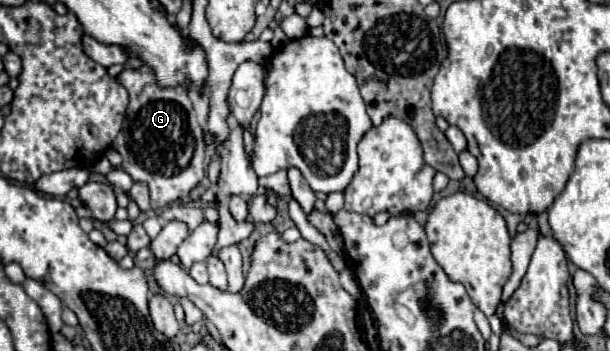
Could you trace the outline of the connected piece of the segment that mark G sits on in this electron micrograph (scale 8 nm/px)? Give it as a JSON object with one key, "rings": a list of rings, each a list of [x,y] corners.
{"rings":[[[146,68],[122,70],[116,80],[128,90],[130,104],[122,126],[124,142],[114,144],[114,148],[122,156],[122,170],[128,172],[134,182],[148,184],[152,210],[160,210],[176,200],[186,198],[188,192],[206,176],[204,132],[196,120],[196,112],[192,108],[188,92],[180,86],[156,86],[154,74]]]}

